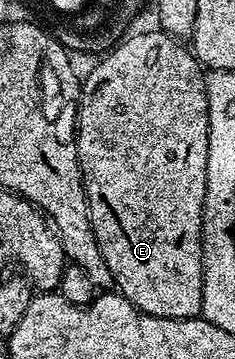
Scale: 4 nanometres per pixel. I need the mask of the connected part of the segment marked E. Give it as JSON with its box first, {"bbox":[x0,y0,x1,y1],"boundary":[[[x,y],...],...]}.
{"bbox":[75,30,209,320],"boundary":[[[154,30],[155,32],[139,32],[136,36],[123,38],[110,51],[102,57],[104,59],[92,70],[81,84],[79,93],[79,119],[77,121],[77,131],[75,134],[75,145],[79,151],[79,165],[83,171],[83,185],[85,186],[85,194],[89,202],[89,214],[91,215],[91,225],[93,226],[93,234],[97,238],[97,242],[101,246],[101,254],[105,258],[105,266],[109,266],[109,270],[115,279],[115,288],[120,296],[124,296],[129,303],[135,308],[140,308],[143,312],[147,312],[151,316],[164,316],[165,318],[173,318],[174,320],[193,320],[196,319],[203,311],[203,207],[205,206],[205,190],[207,189],[207,155],[209,154],[209,106],[207,105],[207,82],[205,79],[204,69],[195,58],[194,51],[190,47],[182,48],[180,41],[174,36],[168,36],[162,30]]]}

